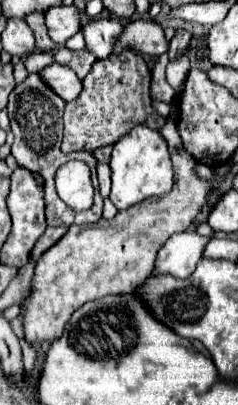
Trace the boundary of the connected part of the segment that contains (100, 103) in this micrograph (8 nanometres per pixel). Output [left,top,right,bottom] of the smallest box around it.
[62,54,166,152]

